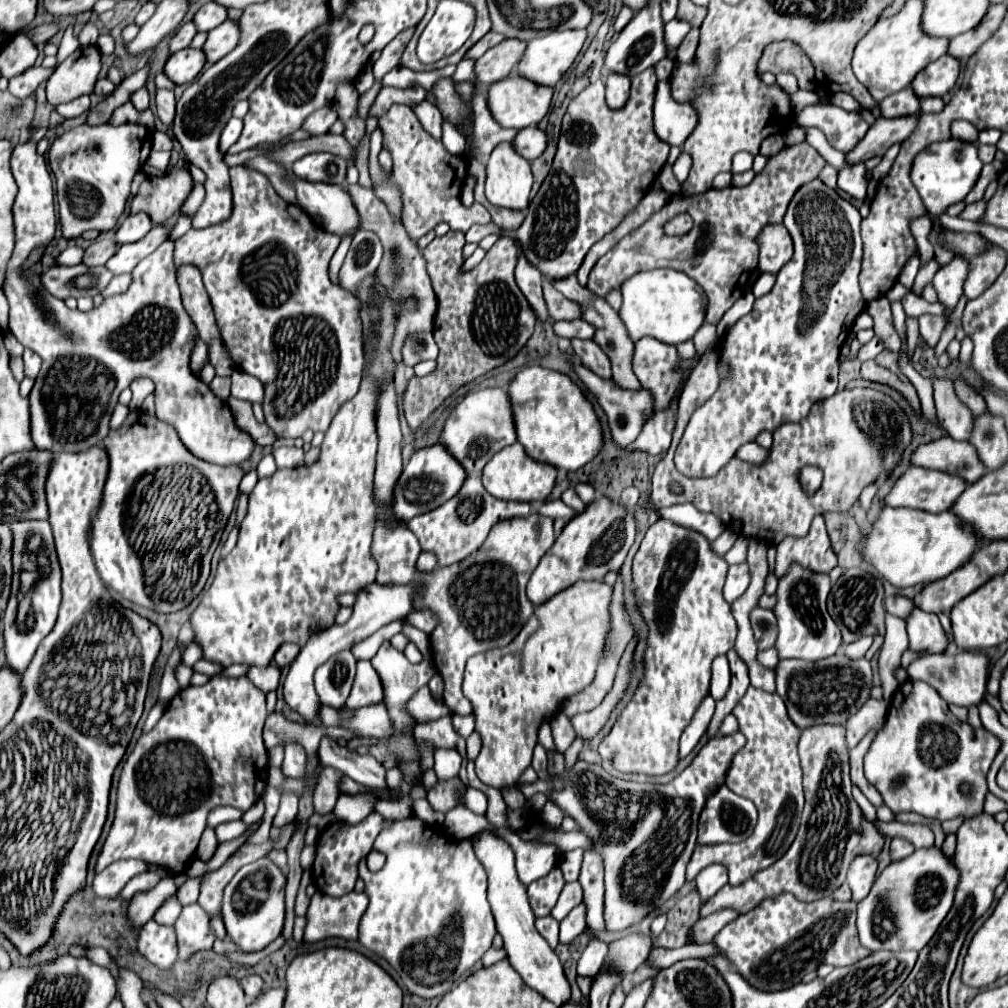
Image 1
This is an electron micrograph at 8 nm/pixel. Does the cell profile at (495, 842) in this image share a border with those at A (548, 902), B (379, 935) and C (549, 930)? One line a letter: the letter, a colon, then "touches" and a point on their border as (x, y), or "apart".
A: touches (529, 902)
B: touches (487, 884)
C: touches (542, 936)

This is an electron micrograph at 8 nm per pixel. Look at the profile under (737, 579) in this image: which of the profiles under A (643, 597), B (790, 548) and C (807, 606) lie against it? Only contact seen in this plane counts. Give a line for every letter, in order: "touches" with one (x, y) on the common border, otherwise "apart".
A: touches (723, 587)
B: apart
C: apart

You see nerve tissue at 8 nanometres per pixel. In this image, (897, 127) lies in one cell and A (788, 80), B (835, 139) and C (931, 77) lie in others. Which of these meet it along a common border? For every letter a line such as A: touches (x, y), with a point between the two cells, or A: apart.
A: apart
B: touches (859, 141)
C: apart

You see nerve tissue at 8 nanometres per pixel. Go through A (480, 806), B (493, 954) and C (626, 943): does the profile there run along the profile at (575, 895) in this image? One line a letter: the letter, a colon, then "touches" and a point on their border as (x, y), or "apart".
A: apart
B: apart
C: apart

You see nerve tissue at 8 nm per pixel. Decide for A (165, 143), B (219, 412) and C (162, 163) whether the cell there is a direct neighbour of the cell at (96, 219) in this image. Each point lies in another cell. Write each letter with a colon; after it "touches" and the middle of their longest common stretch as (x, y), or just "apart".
A: touches (151, 139)
B: touches (52, 177)
C: touches (148, 156)

